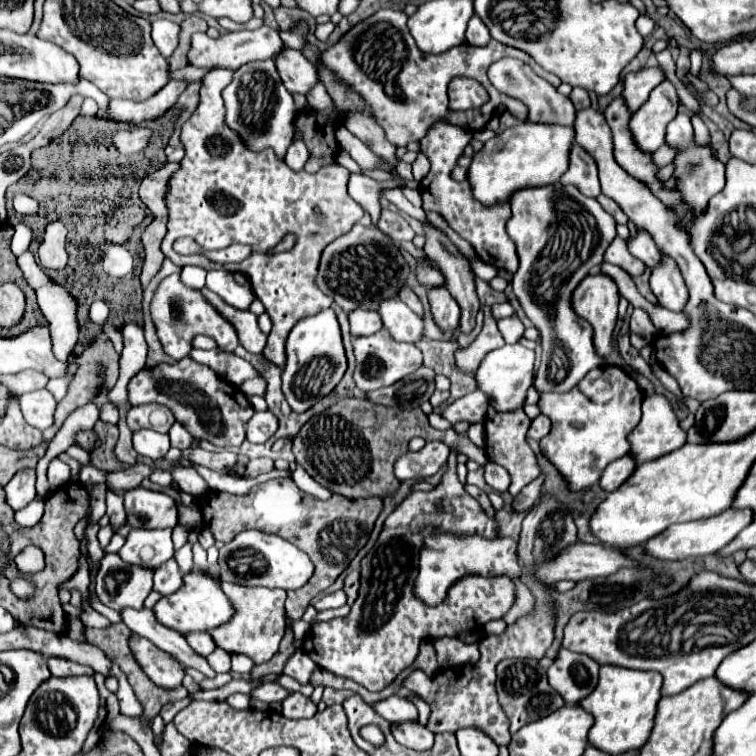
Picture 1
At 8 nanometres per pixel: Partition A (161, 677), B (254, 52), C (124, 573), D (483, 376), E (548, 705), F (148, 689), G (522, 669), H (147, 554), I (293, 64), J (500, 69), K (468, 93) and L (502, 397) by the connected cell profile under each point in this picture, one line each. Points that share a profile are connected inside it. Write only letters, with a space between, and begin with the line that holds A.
A
B
C
D L
E G
F
H
I
J
K

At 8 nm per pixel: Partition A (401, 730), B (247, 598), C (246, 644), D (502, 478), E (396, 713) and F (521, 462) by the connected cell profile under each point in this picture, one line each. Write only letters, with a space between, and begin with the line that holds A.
A
B C
D
E
F

